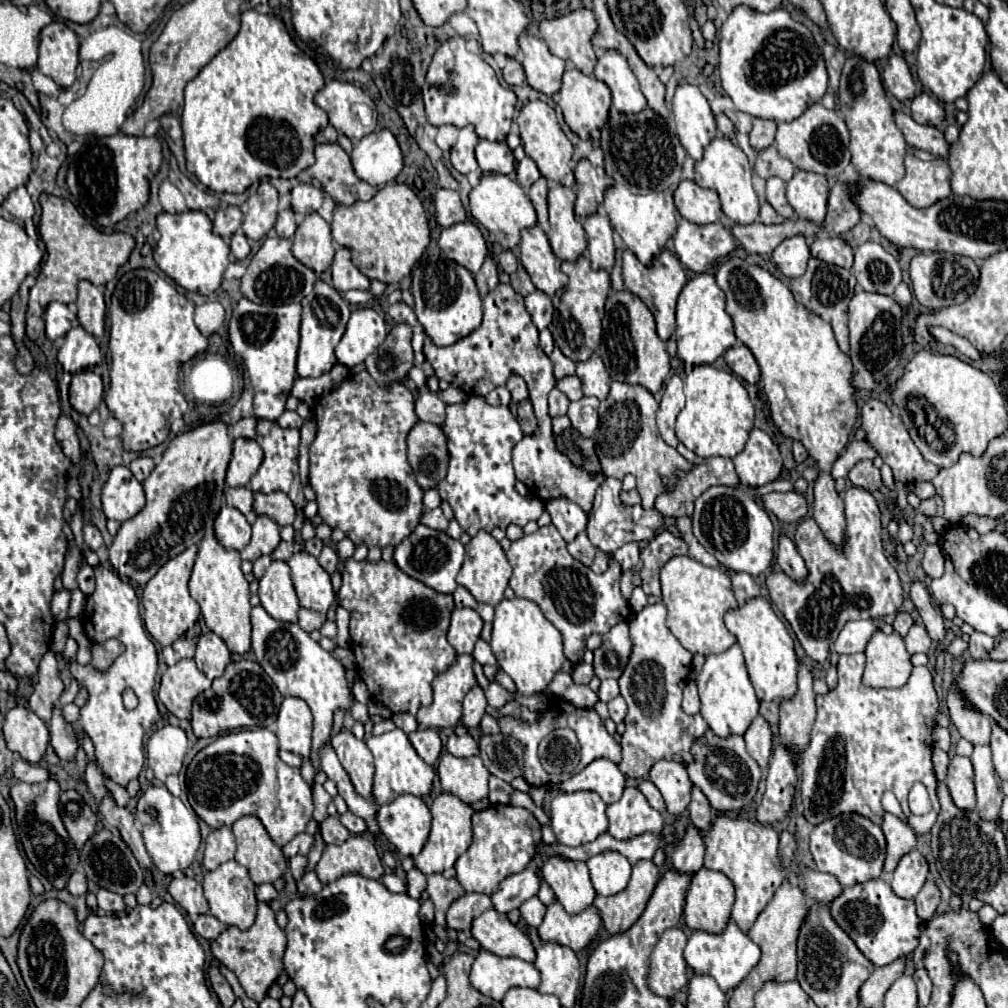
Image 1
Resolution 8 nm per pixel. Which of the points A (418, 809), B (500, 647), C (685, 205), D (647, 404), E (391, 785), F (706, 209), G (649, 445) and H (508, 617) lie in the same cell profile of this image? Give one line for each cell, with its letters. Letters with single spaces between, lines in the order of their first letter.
A
B H
C F
D G
E

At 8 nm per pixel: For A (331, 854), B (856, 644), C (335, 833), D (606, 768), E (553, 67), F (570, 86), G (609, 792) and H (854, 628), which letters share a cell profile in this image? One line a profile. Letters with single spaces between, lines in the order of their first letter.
A
B H
C
D G
E
F

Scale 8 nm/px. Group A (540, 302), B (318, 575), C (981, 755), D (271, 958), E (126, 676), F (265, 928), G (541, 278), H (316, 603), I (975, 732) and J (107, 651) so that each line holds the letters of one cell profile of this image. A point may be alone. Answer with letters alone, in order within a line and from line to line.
A
B H
C
D F
E
G
I
J

